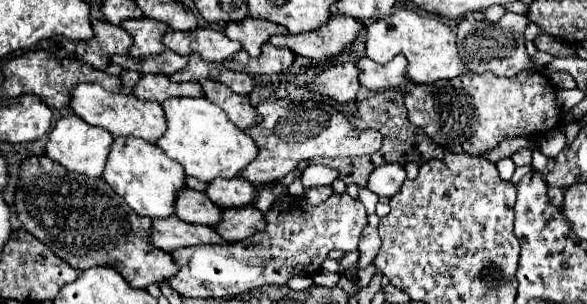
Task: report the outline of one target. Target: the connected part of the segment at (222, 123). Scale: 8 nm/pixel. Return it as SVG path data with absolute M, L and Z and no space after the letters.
M175 97L163 101L161 107L165 109L167 131L157 139L157 147L167 153L167 157L181 163L185 175L197 177L203 183L209 183L215 177L231 179L257 157L255 143L241 129L237 129L217 105L205 101L205 97Z

